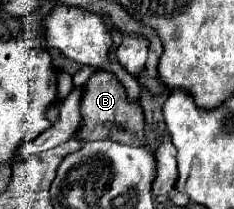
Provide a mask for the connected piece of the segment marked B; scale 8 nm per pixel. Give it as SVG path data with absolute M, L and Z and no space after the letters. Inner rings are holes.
M100 69L88 79L88 83L84 87L84 129L80 131L80 139L104 139L104 133L110 139L116 139L126 145L140 145L142 135L144 135L144 111L142 111L142 105L138 99L136 101L128 99L126 87L116 79L116 75ZM110 123L126 127L128 131L136 133L138 139L130 139L128 135L110 131Z

